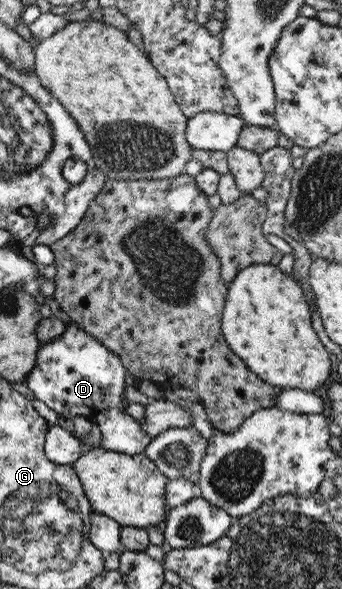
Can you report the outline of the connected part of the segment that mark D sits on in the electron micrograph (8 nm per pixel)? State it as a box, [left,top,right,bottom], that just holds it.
[24,322,151,455]

